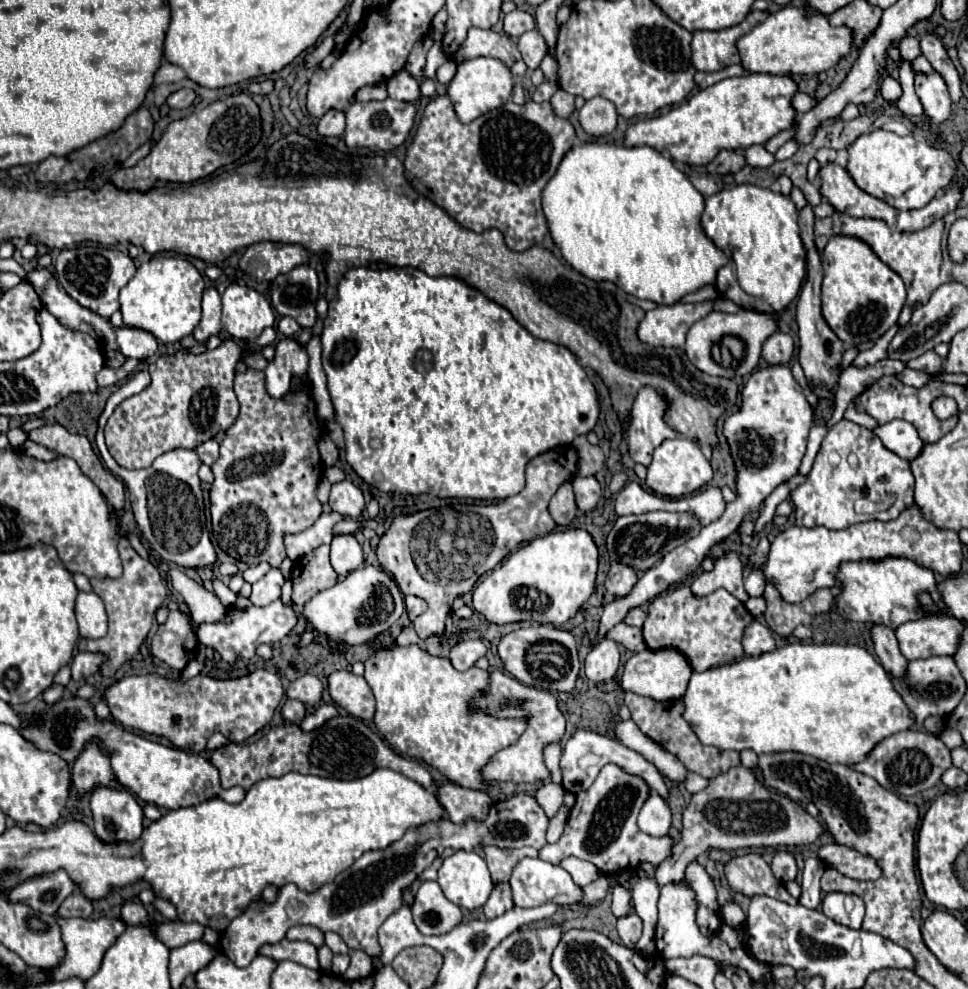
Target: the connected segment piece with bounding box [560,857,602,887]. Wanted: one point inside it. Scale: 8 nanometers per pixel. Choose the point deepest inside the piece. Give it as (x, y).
(583, 873)

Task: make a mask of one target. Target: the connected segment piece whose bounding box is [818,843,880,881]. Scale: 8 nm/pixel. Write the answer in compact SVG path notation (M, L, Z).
M828 843L828 845L822 845L818 853L820 853L820 859L826 865L838 869L840 873L844 873L852 879L870 881L870 879L880 877L880 869L876 865L876 861L870 859L870 857L860 855L854 849L848 849L848 847L836 845L836 843Z

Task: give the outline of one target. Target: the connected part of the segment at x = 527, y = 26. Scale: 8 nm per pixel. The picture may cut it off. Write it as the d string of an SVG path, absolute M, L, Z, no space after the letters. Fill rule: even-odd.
M514 9L512 13L508 13L508 15L504 17L504 33L512 35L512 37L520 37L522 33L532 31L534 27L536 27L534 17L528 15L528 13L522 11L522 9Z

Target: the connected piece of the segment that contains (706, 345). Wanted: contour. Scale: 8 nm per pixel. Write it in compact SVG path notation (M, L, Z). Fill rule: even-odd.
M740 309L738 313L716 313L712 311L708 317L696 321L688 335L686 335L686 355L688 359L704 373L708 375L716 375L716 377L734 377L734 375L748 375L752 373L756 367L758 367L758 361L760 361L760 353L762 353L762 345L764 341L778 329L778 321L774 319L772 313L762 313L762 311L748 311L748 309ZM724 335L736 335L740 339L744 339L746 343L746 357L744 361L740 361L738 369L734 371L734 367L722 367L720 363L714 361L712 357L712 347L718 345L722 341Z

